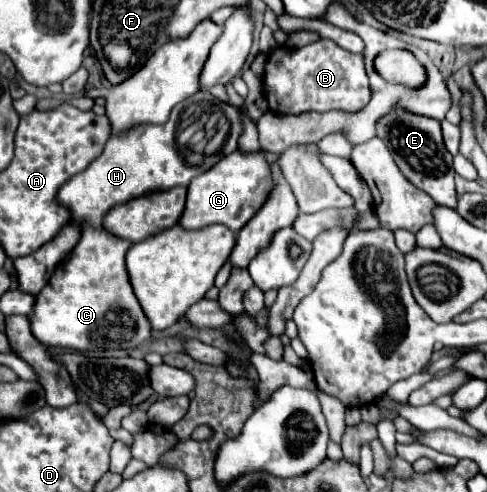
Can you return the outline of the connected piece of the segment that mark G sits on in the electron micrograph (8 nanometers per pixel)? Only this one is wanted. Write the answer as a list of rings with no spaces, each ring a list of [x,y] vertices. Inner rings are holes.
[[[233,152],[225,156],[225,160],[215,164],[209,172],[191,180],[191,184],[187,186],[187,202],[179,226],[183,226],[185,230],[199,230],[211,224],[223,224],[229,230],[239,232],[243,224],[247,224],[265,202],[269,186],[269,164],[265,162],[261,152]]]

